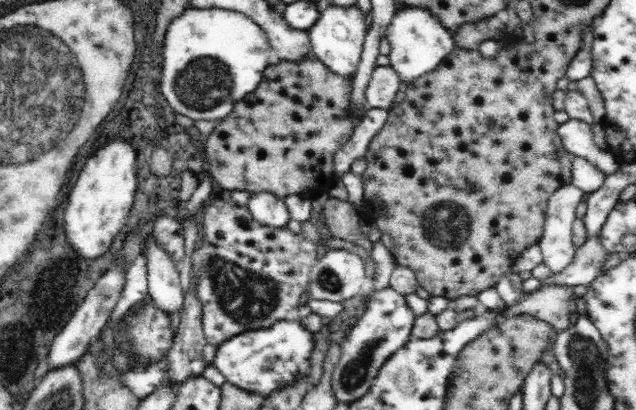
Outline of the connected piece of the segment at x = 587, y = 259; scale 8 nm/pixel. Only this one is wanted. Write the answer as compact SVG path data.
M599 234L589 237L584 245L576 248L576 255L566 269L550 277L544 277L541 286L578 286L590 285L600 275L600 266L607 254Z

